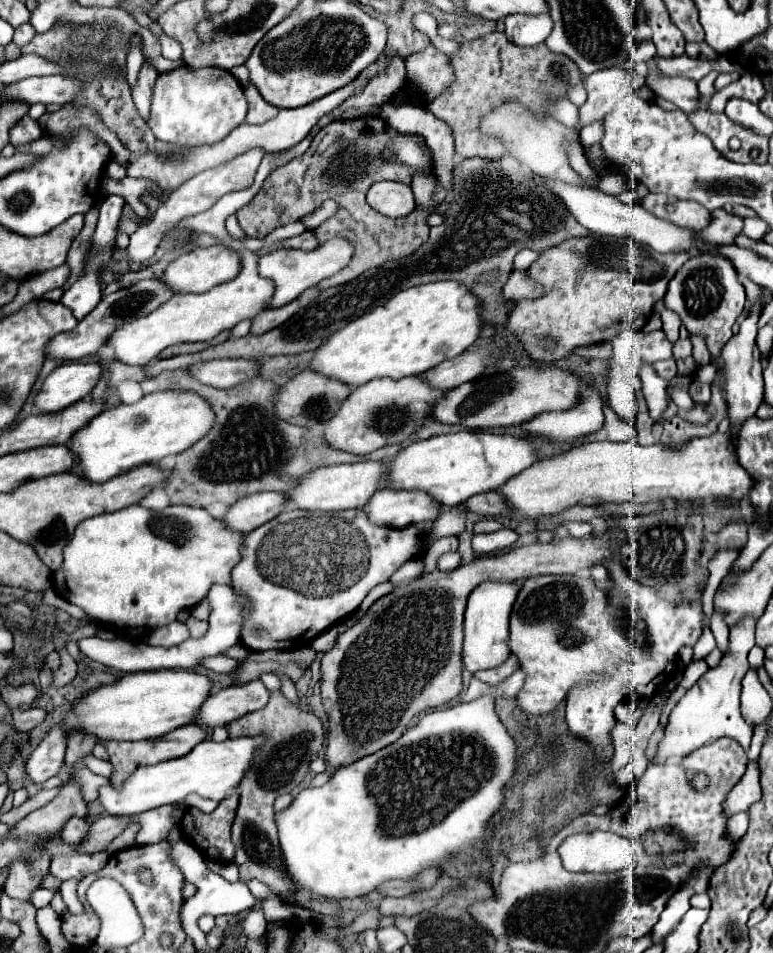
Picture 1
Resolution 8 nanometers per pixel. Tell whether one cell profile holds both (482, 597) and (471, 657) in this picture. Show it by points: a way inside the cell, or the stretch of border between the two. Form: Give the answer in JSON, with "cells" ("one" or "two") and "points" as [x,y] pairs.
{"cells":"one","points":[[475,654]]}

